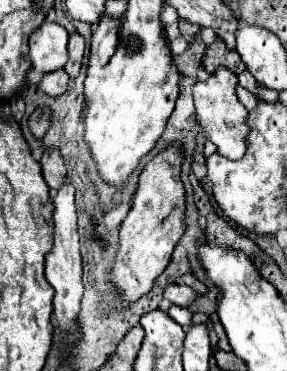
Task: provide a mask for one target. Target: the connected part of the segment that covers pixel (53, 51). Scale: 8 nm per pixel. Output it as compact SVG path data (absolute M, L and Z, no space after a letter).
M46 21L30 35L30 61L42 73L62 69L68 61L68 31L58 23Z

